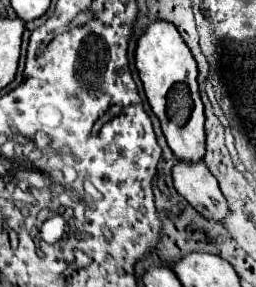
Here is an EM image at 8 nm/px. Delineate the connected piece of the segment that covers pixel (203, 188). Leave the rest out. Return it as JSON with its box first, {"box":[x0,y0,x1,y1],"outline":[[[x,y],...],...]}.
{"box":[172,161,226,221],"outline":[[[176,161],[172,167],[172,179],[174,189],[206,219],[222,221],[226,217],[226,199],[204,161]]]}

